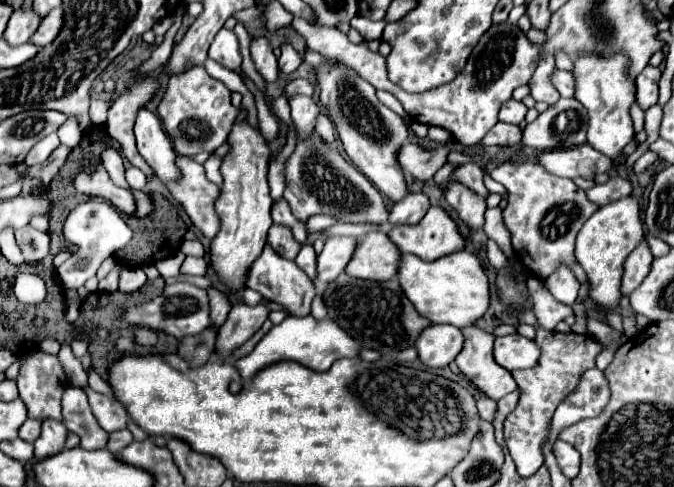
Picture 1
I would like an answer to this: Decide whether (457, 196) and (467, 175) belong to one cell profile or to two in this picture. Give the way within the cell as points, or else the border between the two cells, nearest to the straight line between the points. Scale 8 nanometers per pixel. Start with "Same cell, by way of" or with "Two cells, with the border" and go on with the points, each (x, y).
Two cells, with the border (445, 192), (447, 192), (450, 183), (456, 182), (461, 183), (461, 186), (468, 187), (469, 190), (473, 191), (473, 194), (485, 199)

